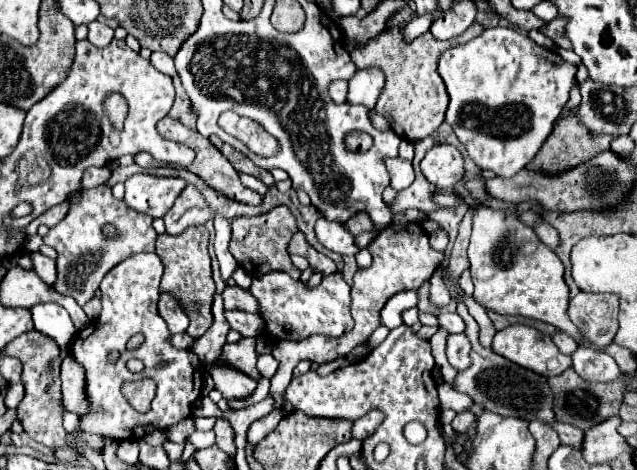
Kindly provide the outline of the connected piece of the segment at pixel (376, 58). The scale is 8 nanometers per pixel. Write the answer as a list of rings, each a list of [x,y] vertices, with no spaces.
[[[475,22],[471,24],[461,36],[451,38],[447,42],[437,40],[431,32],[425,32],[411,44],[407,44],[401,36],[401,28],[387,28],[379,36],[371,38],[367,46],[357,48],[351,52],[351,60],[355,62],[357,68],[371,68],[377,66],[385,72],[387,84],[379,96],[379,102],[375,106],[375,112],[381,114],[393,128],[393,132],[399,138],[407,138],[411,142],[423,140],[429,134],[433,134],[439,124],[445,120],[445,110],[449,104],[449,96],[445,92],[445,84],[437,72],[437,60],[443,54],[443,50],[467,42],[475,36],[479,36],[483,28]]]

